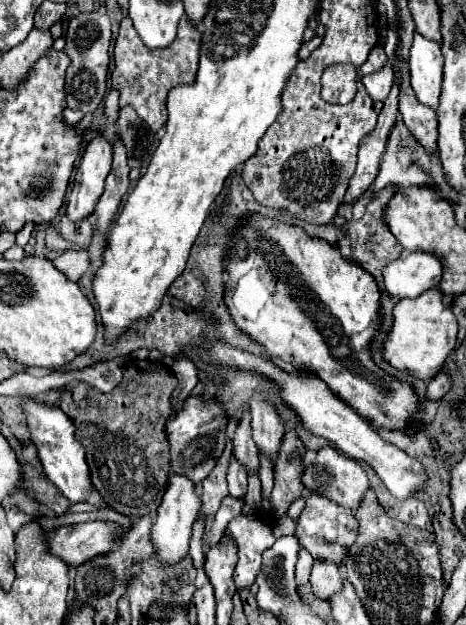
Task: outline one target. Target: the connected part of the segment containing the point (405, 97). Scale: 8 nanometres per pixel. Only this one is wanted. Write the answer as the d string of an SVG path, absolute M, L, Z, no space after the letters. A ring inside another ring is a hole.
M398 65L394 67L394 73L402 79L400 85L400 115L404 125L410 129L412 137L428 151L436 151L436 139L438 139L438 119L434 109L424 107L416 101L416 95L412 93L410 87L410 77L408 77L408 67Z

